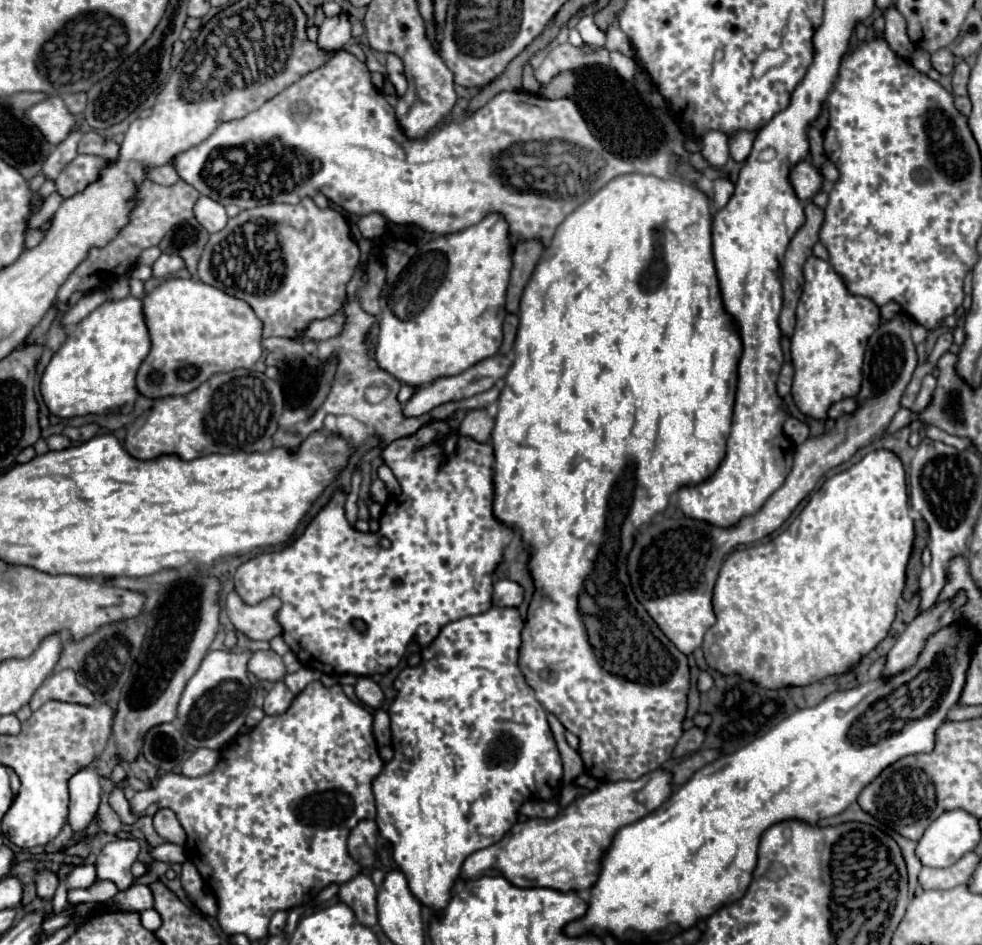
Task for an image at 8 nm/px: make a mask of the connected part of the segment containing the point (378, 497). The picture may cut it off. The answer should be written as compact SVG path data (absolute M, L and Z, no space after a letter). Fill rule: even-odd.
M376 478L373 481L370 487L370 493L374 501L378 501L379 503L382 503L382 505L386 504L386 501L388 500L389 497L389 493L382 480Z

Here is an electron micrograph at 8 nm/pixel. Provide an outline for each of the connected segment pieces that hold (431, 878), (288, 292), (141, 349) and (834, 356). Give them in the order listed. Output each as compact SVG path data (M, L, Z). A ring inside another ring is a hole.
M492 607L486 613L468 615L468 617L462 617L458 621L450 621L448 625L444 625L440 629L438 637L428 647L422 649L420 665L412 667L410 671L400 671L400 675L394 681L394 689L398 691L398 695L388 709L390 723L392 723L390 729L392 729L394 757L392 757L392 761L384 763L382 773L372 783L372 791L376 797L376 809L378 809L376 825L378 825L380 835L394 845L392 857L394 857L396 865L400 867L400 871L406 875L412 895L420 901L420 905L428 907L432 911L432 915L444 913L444 909L452 897L450 895L452 885L454 885L458 871L468 855L502 841L504 835L516 825L518 811L524 803L528 803L528 801L552 801L562 791L564 767L562 767L562 759L560 759L556 741L552 737L548 719L546 719L546 711L534 699L534 691L526 685L526 681L518 669L518 663L516 663L522 627L524 627L524 623L520 619L520 613L514 607Z
M304 199L298 205L272 203L246 209L228 219L228 225L222 231L210 235L202 251L198 281L246 301L262 321L264 337L298 337L310 321L332 317L342 309L346 285L354 277L358 263L360 251L350 239L346 219L330 207L318 209L312 199ZM262 209L278 209L278 213L270 215ZM254 219L264 219L274 229L280 249L276 259L278 265L270 265L268 253L244 253L242 227Z
M126 297L120 301L108 301L100 305L76 325L74 333L70 333L64 339L64 343L60 345L60 349L54 353L48 367L44 369L40 379L40 393L46 407L50 409L52 415L62 419L84 417L84 415L104 415L122 407L124 407L124 413L130 413L138 397L134 377L142 359L148 355L148 349L150 349L150 337L144 323L140 299Z
M808 257L802 267L804 289L796 309L796 329L792 335L794 383L792 397L796 407L818 421L828 419L828 409L842 399L856 397L862 385L862 363L868 337L880 325L880 307L846 289L844 279L828 261Z

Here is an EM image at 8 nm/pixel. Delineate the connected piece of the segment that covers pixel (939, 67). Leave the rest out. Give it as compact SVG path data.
M940 49L940 51L932 53L932 67L940 75L950 75L954 69L954 55L948 49Z

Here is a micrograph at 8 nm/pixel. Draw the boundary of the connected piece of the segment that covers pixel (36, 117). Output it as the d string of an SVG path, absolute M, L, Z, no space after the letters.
M56 95L26 109L26 115L52 145L60 145L68 137L68 133L74 129L74 123L76 123L66 103Z

